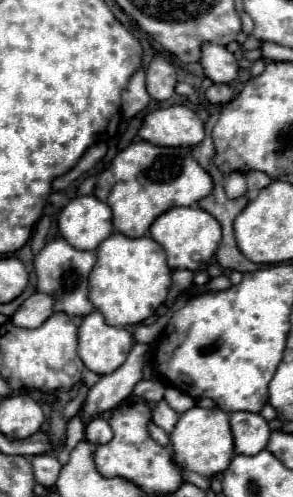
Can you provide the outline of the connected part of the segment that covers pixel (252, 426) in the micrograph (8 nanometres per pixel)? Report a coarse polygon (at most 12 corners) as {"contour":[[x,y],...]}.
{"contour":[[231,413],[235,453],[263,451],[271,429],[259,413]]}

